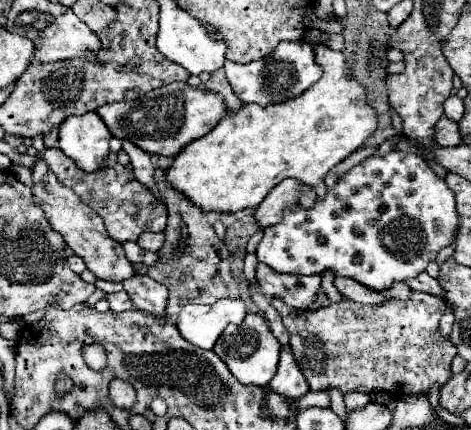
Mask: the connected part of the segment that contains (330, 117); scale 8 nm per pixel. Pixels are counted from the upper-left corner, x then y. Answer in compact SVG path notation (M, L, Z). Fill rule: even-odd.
M322 43L314 45L314 51L316 51L316 61L318 61L318 65L322 65L324 73L322 73L322 77L320 77L310 89L304 91L304 95L298 95L296 99L290 99L290 101L284 101L284 103L278 103L278 105L268 105L268 107L244 105L244 107L240 107L240 111L228 113L210 133L206 133L204 137L194 139L192 143L188 143L188 145L172 159L172 165L170 165L170 167L166 169L166 173L164 173L164 175L166 175L166 183L172 185L172 189L176 189L178 193L186 195L188 201L192 201L192 203L194 203L196 207L200 207L202 211L218 211L218 213L236 213L236 211L240 211L240 209L256 209L256 207L262 203L262 199L264 199L280 181L284 181L286 177L294 177L294 179L298 179L298 181L302 181L302 183L306 183L306 185L315 186L316 194L318 194L317 199L322 199L327 192L324 183L326 173L328 173L336 163L344 161L350 153L354 153L354 151L366 141L366 137L374 133L378 119L376 119L374 109L366 103L364 87L362 87L360 83L356 83L354 79L350 79L348 69L346 69L346 63L344 63L344 55L342 55L340 51L334 51L334 49L326 47L326 45L322 45Z

